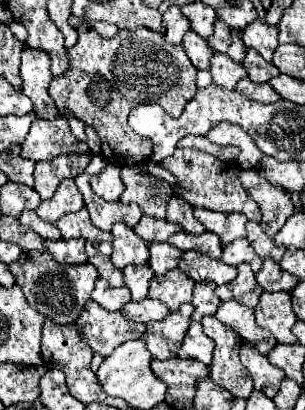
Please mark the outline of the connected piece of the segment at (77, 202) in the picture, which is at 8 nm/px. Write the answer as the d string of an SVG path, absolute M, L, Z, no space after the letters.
M63 179L63 183L59 183L55 195L47 201L41 201L41 205L35 209L35 213L47 223L55 223L63 215L79 211L83 205L85 203L83 203L83 197L81 197L75 181Z

